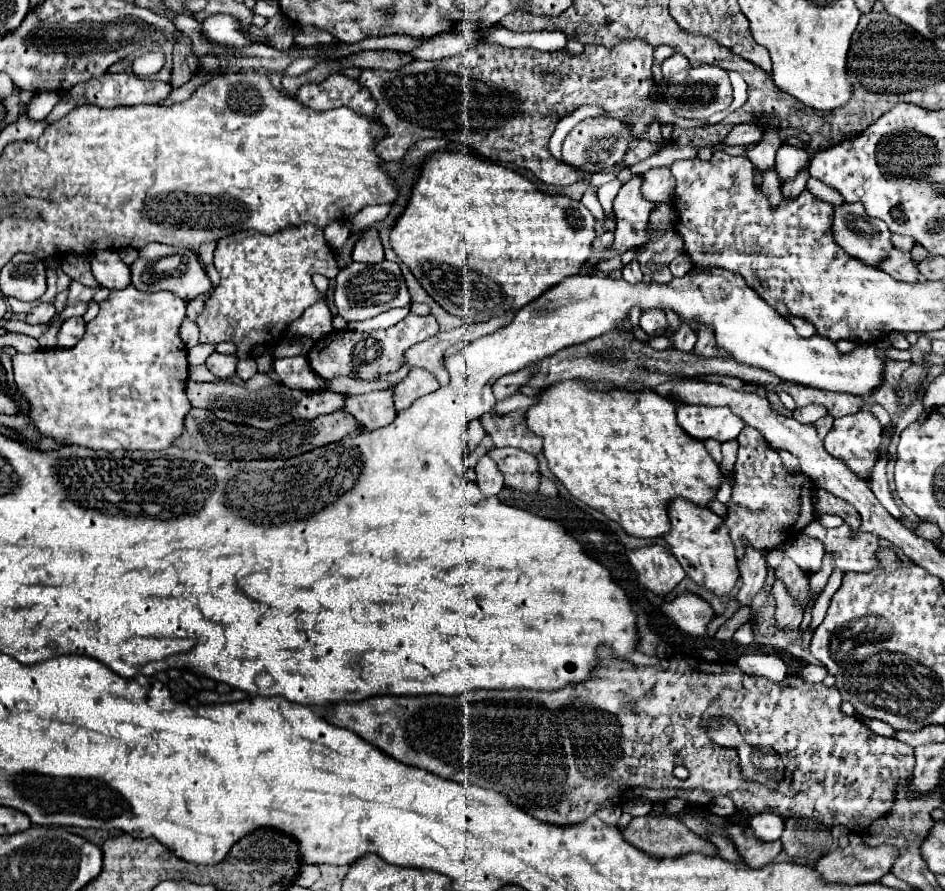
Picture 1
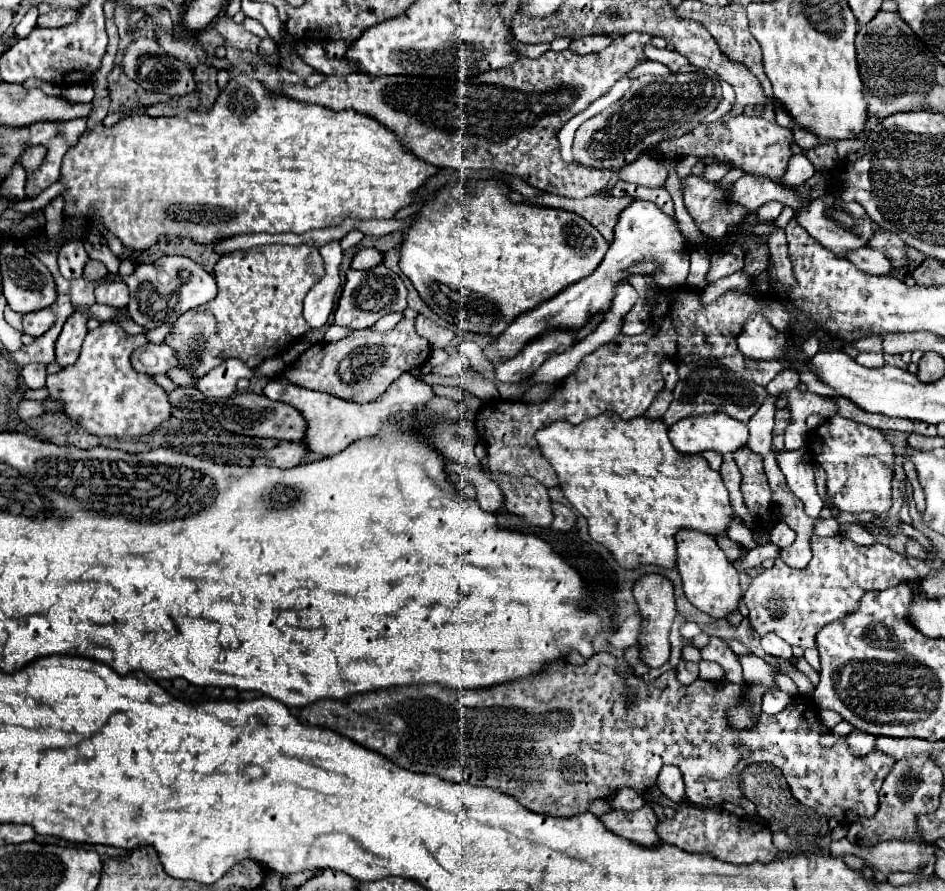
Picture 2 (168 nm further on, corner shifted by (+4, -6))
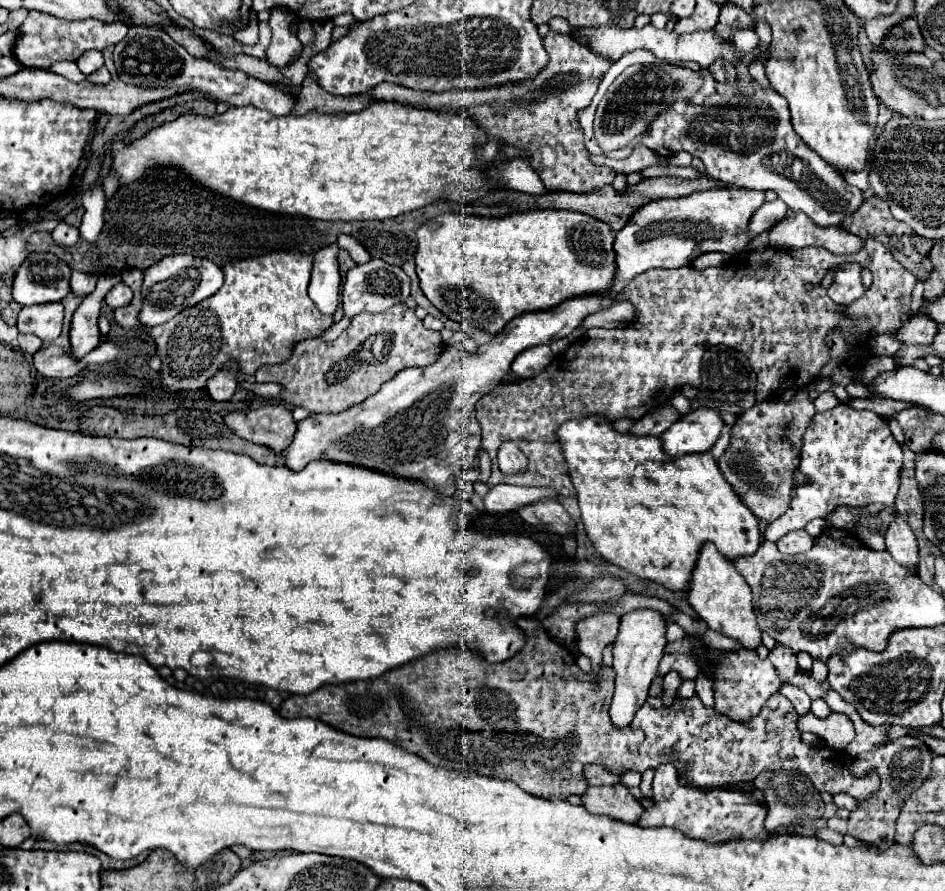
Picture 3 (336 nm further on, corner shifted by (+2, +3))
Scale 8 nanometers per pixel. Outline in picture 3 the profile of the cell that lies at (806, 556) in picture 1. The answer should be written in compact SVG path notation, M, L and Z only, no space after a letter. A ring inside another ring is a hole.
M804 529L786 533L784 537L780 537L780 543L776 543L778 551L780 551L780 553L786 553L786 555L804 553L804 551L812 549L812 545L814 545L814 539L812 539Z

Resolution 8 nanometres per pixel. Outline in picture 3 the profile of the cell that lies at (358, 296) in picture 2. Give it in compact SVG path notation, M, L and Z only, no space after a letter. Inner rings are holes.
M370 259L364 265L356 265L348 271L346 283L344 283L344 315L354 317L358 313L380 313L396 303L404 303L410 295L410 279L408 275L394 265L388 265L380 259Z

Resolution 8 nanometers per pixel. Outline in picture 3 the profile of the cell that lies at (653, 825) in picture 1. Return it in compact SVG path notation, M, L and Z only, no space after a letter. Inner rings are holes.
M620 783L610 785L610 787L588 785L586 793L582 795L582 805L590 813L608 815L608 817L624 821L624 823L636 823L636 819L644 811L642 805Z

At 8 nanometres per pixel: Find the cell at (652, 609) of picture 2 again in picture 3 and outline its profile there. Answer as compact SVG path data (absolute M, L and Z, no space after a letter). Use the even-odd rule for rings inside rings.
M636 609L620 617L620 631L616 635L612 655L614 655L614 671L616 671L616 691L610 703L610 719L612 725L622 729L630 725L636 711L648 697L648 687L656 677L656 667L662 659L662 651L666 645L666 623L664 617L654 609Z

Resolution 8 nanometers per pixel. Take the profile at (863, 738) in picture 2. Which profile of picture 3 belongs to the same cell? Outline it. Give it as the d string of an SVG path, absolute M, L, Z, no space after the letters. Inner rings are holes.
M812 713L798 719L798 727L802 731L810 731L826 741L830 749L844 751L848 743L854 739L854 727L848 717L842 713L830 713L826 719L818 719Z

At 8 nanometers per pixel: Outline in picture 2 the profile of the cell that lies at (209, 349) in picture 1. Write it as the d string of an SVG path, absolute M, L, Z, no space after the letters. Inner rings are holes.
M173 368L168 371L168 377L177 385L184 389L193 385L193 380L189 372L185 369Z

